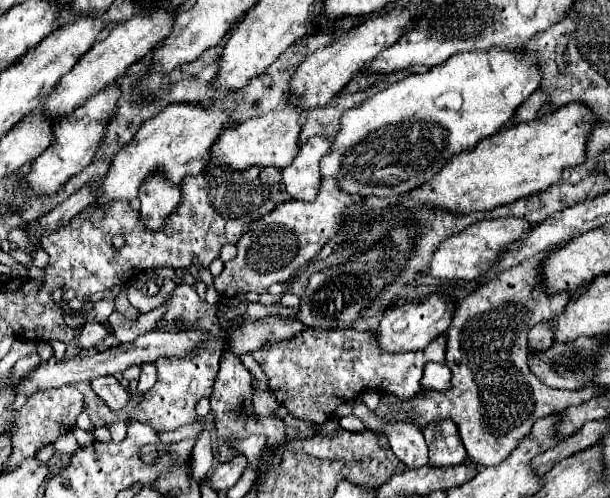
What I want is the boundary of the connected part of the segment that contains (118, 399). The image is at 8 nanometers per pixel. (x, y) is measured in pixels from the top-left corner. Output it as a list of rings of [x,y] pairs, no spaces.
[[[102,376],[92,380],[92,390],[106,402],[106,406],[114,412],[120,412],[130,402],[130,392],[122,388],[122,384],[114,376]]]

